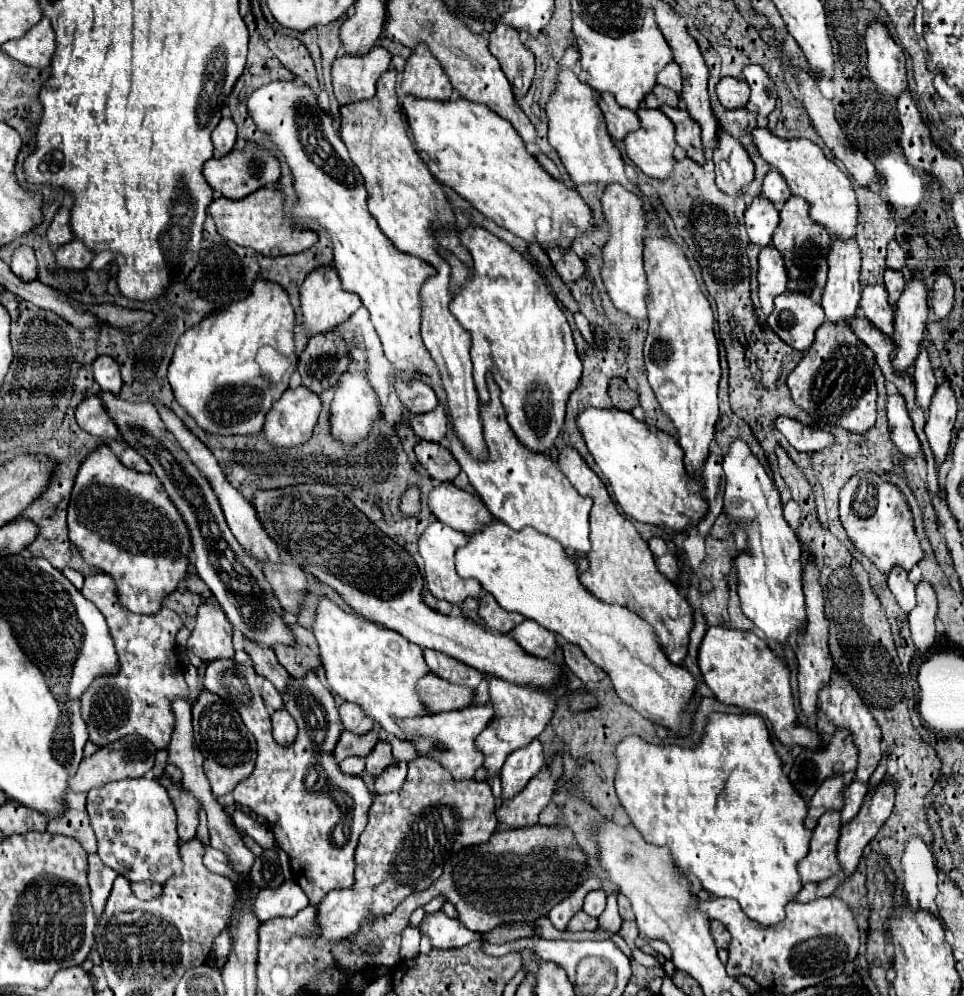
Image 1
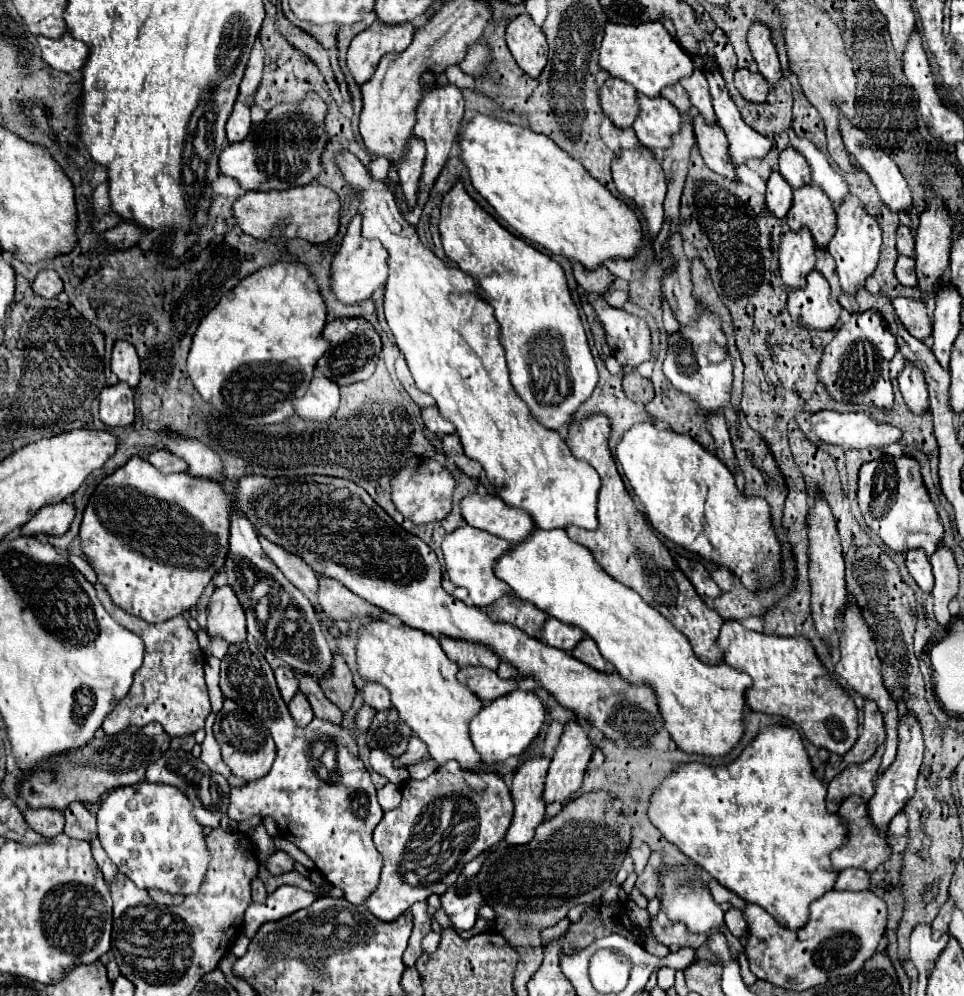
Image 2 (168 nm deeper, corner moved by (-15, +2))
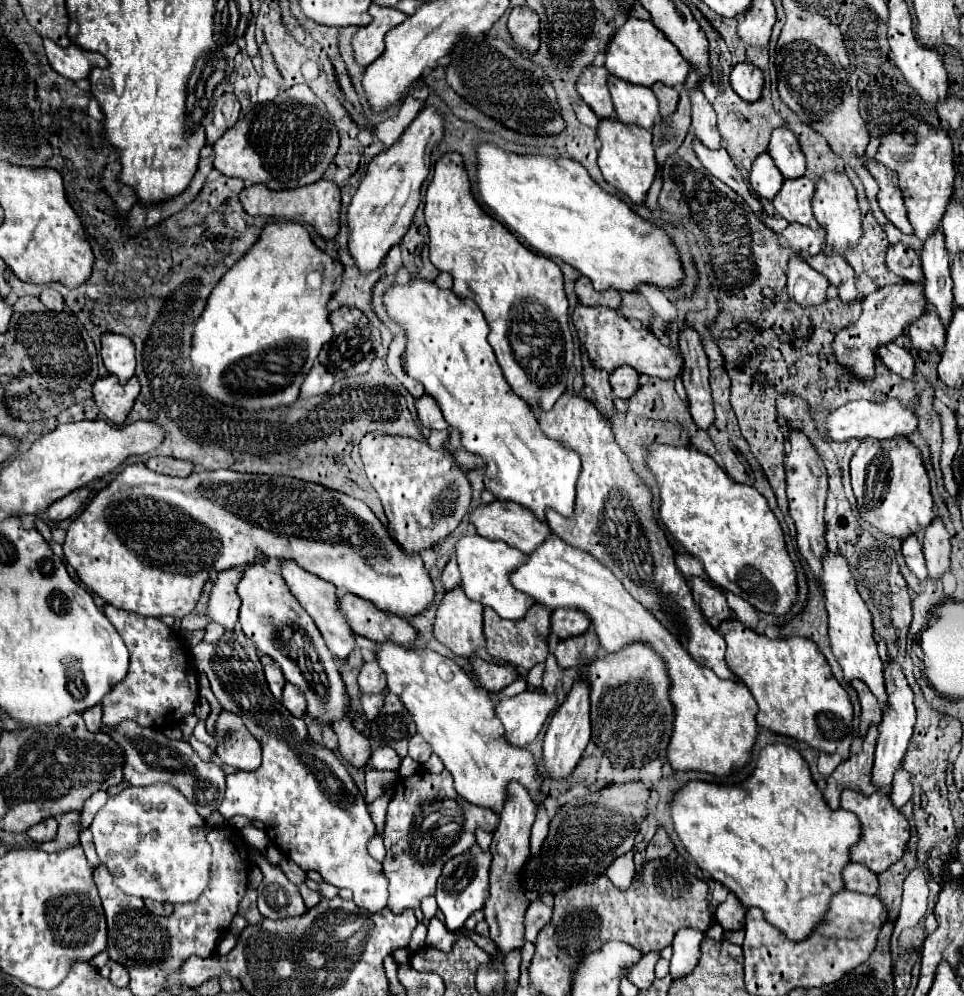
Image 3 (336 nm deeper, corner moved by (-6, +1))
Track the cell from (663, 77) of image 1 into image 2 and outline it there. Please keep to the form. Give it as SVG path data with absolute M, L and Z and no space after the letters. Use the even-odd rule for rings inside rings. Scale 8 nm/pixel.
M694 68L692 76L680 80L680 84L688 92L692 106L698 108L698 112L704 116L704 120L708 124L716 122L714 108L712 108L712 98L710 98L710 92L708 92L708 80L706 80L704 72L700 68Z

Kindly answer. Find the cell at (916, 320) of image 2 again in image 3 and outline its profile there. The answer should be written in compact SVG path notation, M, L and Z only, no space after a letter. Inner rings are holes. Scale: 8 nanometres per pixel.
M931 309L929 313L919 317L909 327L909 337L911 337L911 343L913 343L915 349L921 349L921 351L939 351L941 347L945 347L947 329L939 321L937 315L939 313L935 313L935 309Z

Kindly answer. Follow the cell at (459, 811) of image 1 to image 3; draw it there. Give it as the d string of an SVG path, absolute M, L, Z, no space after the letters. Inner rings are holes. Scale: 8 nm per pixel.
M429 771L415 773L411 777L399 777L395 783L401 785L393 787L393 797L387 809L383 833L387 857L383 861L383 871L389 879L387 907L393 913L401 913L405 909L417 911L421 899L435 893L435 883L445 861L471 849L477 825L485 831L495 831L499 817L495 817L491 809L477 807L459 797L453 787L453 777L447 771L439 775Z

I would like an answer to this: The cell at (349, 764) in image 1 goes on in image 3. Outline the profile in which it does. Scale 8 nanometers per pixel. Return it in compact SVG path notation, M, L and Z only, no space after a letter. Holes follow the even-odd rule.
M379 747L379 749L375 749L373 753L371 753L371 759L369 759L369 763L367 763L367 767L371 767L371 769L387 769L387 771L399 771L399 767L401 767L401 759L399 759L399 755L397 755L397 751L395 749L391 749L391 747Z

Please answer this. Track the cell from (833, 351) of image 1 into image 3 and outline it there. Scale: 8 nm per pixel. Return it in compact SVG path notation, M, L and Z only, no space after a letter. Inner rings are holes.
M905 281L903 285L905 287L887 285L887 287L877 289L869 297L865 297L861 317L853 325L849 325L837 333L835 343L833 343L835 357L851 375L855 375L859 379L871 379L875 375L877 347L887 345L889 341L895 341L903 333L905 327L909 327L923 313L929 311L929 303L923 295L923 283Z

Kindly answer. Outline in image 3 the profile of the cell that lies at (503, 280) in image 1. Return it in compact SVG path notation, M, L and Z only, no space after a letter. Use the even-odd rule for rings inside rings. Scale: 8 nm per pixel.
M445 153L435 163L433 179L429 181L425 195L425 223L429 227L429 259L431 263L453 277L453 293L471 297L483 311L491 325L489 345L493 347L497 361L513 387L533 407L549 411L551 405L565 393L569 367L573 365L573 335L569 329L567 297L563 291L563 273L549 257L529 251L517 237L493 219L473 197L471 181L459 153Z

